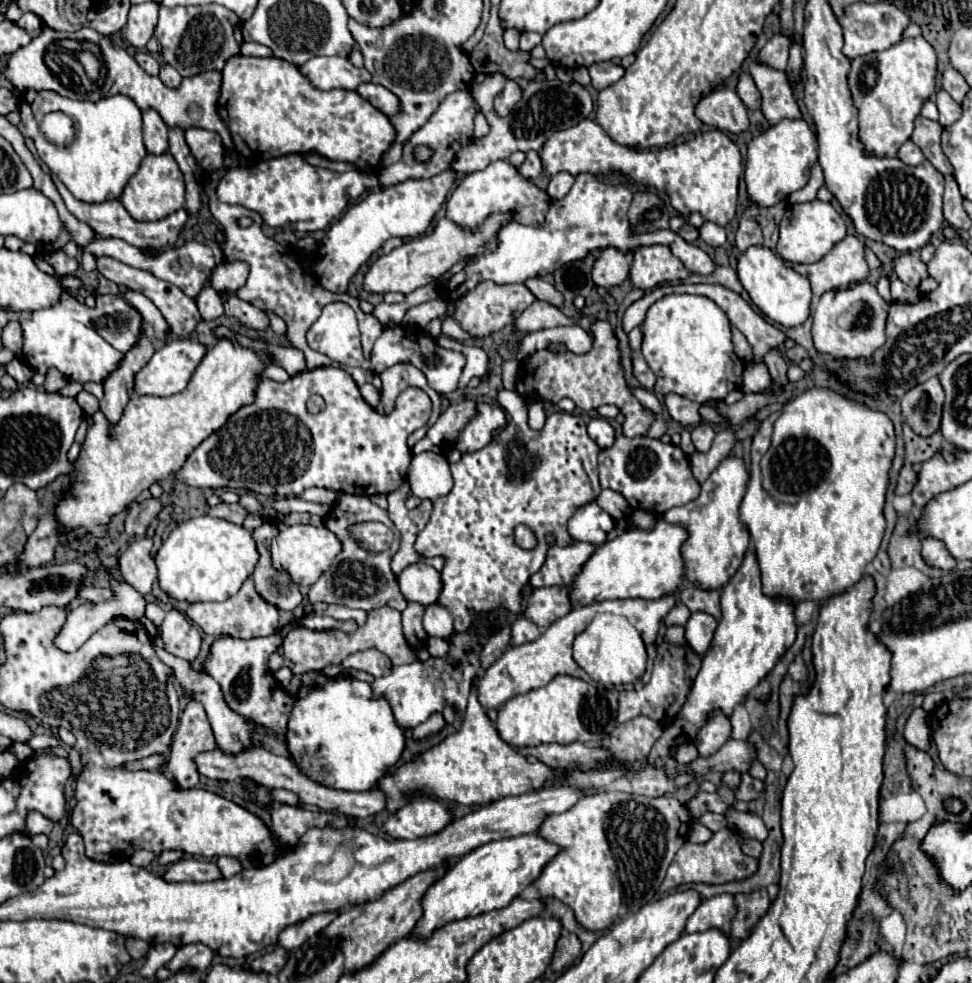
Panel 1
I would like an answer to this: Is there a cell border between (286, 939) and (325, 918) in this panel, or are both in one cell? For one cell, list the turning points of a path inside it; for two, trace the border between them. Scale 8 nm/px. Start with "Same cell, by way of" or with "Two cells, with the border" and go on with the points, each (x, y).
Same cell, by way of (293, 941), (301, 935)

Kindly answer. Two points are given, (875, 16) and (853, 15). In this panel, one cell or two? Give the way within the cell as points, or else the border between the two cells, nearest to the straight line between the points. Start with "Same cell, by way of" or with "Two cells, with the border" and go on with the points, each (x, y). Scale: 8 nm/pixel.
Same cell, by way of (864, 12)

